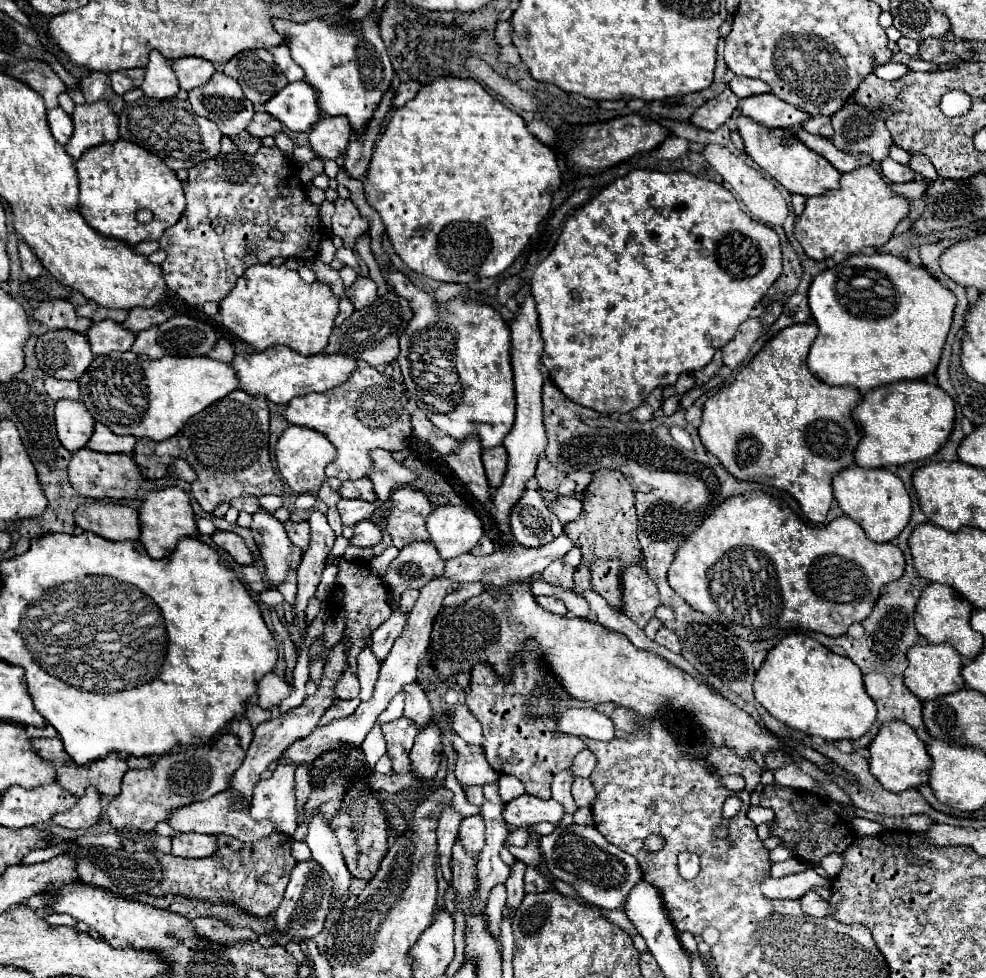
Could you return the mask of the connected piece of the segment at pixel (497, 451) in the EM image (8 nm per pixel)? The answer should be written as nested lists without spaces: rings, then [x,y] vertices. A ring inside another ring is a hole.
[[[496,446],[490,450],[482,450],[482,462],[486,468],[486,476],[492,488],[498,488],[504,480],[504,472],[508,466],[508,456],[506,456],[506,448],[504,446]]]

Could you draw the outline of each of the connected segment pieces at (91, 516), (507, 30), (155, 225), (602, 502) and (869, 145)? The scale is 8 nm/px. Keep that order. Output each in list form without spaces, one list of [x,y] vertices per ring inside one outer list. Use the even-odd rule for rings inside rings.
[[[84,504],[74,512],[74,518],[82,530],[94,532],[108,540],[140,538],[140,514],[130,506]]]
[[[498,22],[498,26],[496,26],[496,42],[500,46],[510,46],[512,44],[512,24],[510,22]]]
[[[122,138],[112,144],[98,144],[92,150],[88,148],[88,152],[76,162],[76,170],[80,178],[78,212],[98,234],[118,238],[128,246],[160,240],[160,236],[176,224],[184,212],[186,200],[182,182],[176,174],[156,154]],[[142,208],[148,208],[154,214],[152,222],[140,224],[136,220],[136,212]]]
[[[598,470],[594,472],[592,482],[586,488],[588,496],[584,498],[584,510],[578,520],[564,526],[564,532],[574,540],[576,546],[582,548],[584,560],[596,560],[592,566],[592,588],[612,606],[620,608],[620,572],[632,564],[642,560],[640,542],[636,538],[636,500],[634,488],[626,480],[626,476],[618,470]]]
[[[846,102],[844,108],[840,108],[840,110],[832,116],[832,126],[834,126],[832,142],[834,142],[836,148],[840,148],[842,152],[848,152],[848,154],[868,154],[868,156],[872,156],[874,162],[882,162],[884,158],[890,156],[890,146],[892,146],[894,142],[892,142],[892,138],[890,138],[890,132],[888,132],[888,128],[886,128],[886,124],[884,124],[882,120],[876,120],[864,106]]]

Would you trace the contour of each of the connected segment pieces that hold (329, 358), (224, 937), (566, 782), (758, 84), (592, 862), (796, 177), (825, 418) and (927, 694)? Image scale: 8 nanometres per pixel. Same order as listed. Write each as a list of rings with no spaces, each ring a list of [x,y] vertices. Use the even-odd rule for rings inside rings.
[[[272,346],[262,352],[238,354],[232,360],[232,368],[240,378],[240,388],[250,394],[260,394],[274,404],[288,404],[296,396],[304,396],[310,392],[326,392],[336,384],[344,384],[352,372],[356,372],[358,362],[352,356],[340,354],[312,354],[302,356],[300,352],[288,346]]]
[[[204,916],[196,918],[190,922],[200,938],[206,938],[208,942],[222,944],[222,946],[232,946],[234,942],[244,942],[244,940],[258,940],[258,934],[252,932],[250,928],[236,928],[234,924]]]
[[[566,768],[564,772],[556,774],[556,776],[554,776],[554,782],[552,782],[552,798],[558,800],[568,814],[574,814],[574,812],[576,812],[576,804],[574,804],[572,794],[570,794],[572,782],[574,782],[572,768]]]
[[[734,76],[730,82],[732,92],[742,100],[748,96],[756,96],[756,94],[764,94],[770,92],[770,86],[758,78],[746,78],[746,76]]]
[[[556,826],[552,834],[542,836],[540,840],[546,864],[550,872],[576,888],[576,892],[590,904],[596,904],[604,910],[620,910],[624,912],[624,900],[628,892],[642,880],[640,866],[636,858],[628,852],[622,852],[618,846],[606,842],[606,838],[594,826]]]
[[[738,116],[738,132],[744,140],[746,154],[792,194],[816,196],[830,188],[838,188],[840,172],[826,158],[806,148],[788,128],[766,128],[754,120],[748,120],[746,116]]]
[[[812,322],[794,324],[780,330],[734,378],[734,382],[704,404],[702,424],[698,428],[700,440],[708,452],[712,452],[722,466],[742,480],[756,480],[794,496],[814,524],[824,524],[826,514],[834,502],[832,476],[840,470],[854,466],[854,452],[860,442],[860,432],[852,420],[852,410],[860,404],[862,394],[852,386],[828,386],[814,378],[806,368],[808,350],[818,336],[818,328]]]
[[[916,644],[908,650],[906,656],[908,656],[908,668],[904,672],[904,684],[922,702],[934,700],[944,694],[954,694],[966,686],[960,676],[964,666],[962,658],[950,644]]]

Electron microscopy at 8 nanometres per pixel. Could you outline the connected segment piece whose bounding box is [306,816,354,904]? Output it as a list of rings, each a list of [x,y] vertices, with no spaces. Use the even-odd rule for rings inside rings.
[[[320,816],[312,818],[306,844],[312,850],[312,858],[332,878],[332,896],[340,904],[344,904],[346,898],[348,898],[348,890],[350,890],[350,884],[352,884],[354,876],[346,868],[344,858],[340,854],[338,840],[336,840],[334,832],[330,830],[330,826],[328,826],[328,822],[324,818],[320,818]]]

